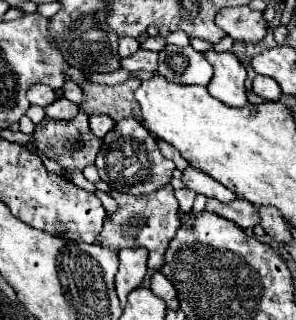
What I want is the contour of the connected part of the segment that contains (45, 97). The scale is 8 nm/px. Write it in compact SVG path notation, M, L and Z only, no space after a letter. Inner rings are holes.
M36 83L32 85L32 89L28 91L28 101L34 103L34 105L40 105L40 107L46 107L50 105L52 101L56 101L56 93L50 85L42 85L42 83Z

